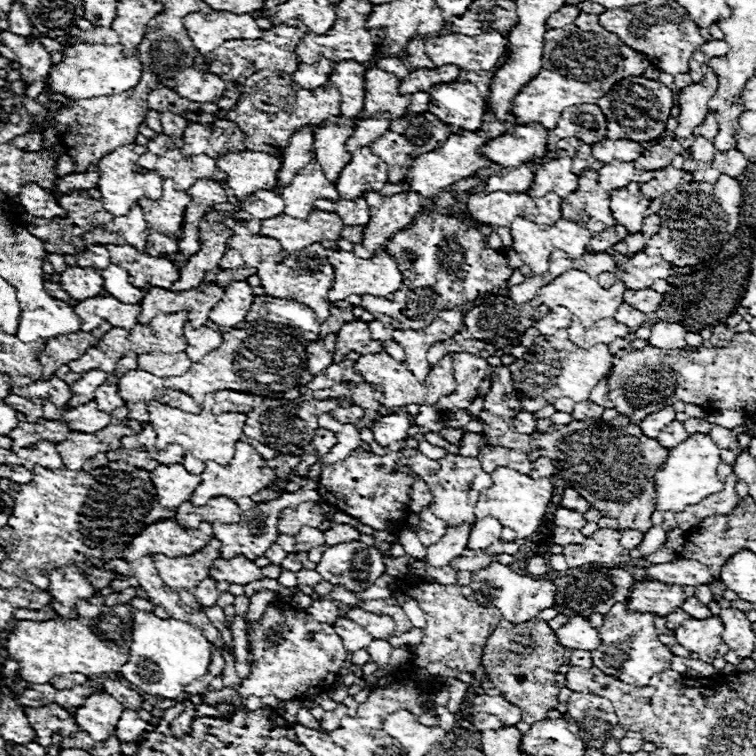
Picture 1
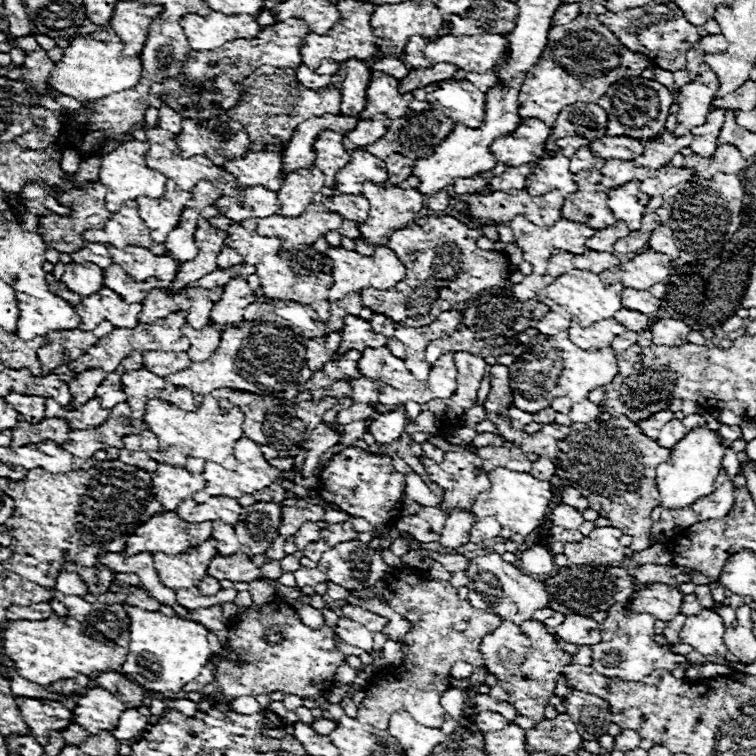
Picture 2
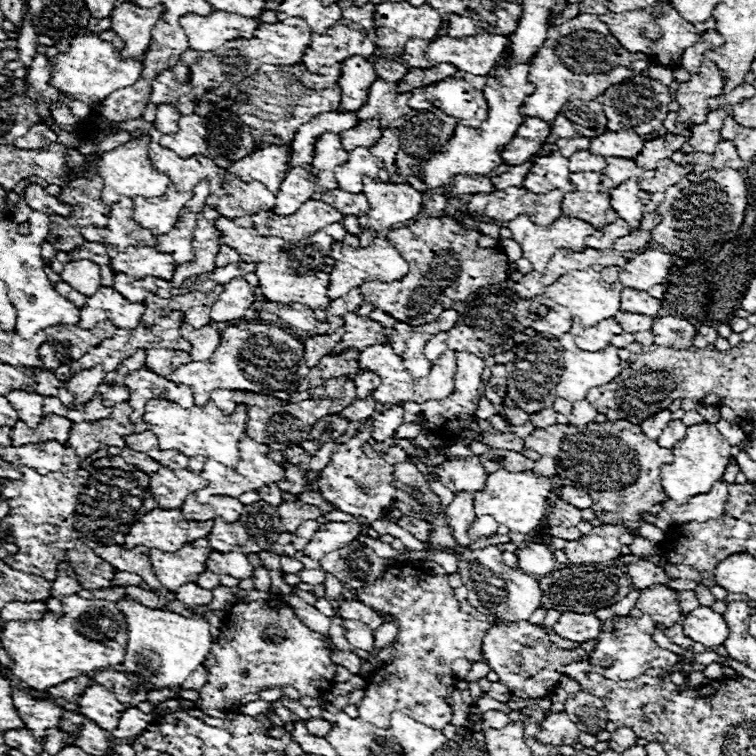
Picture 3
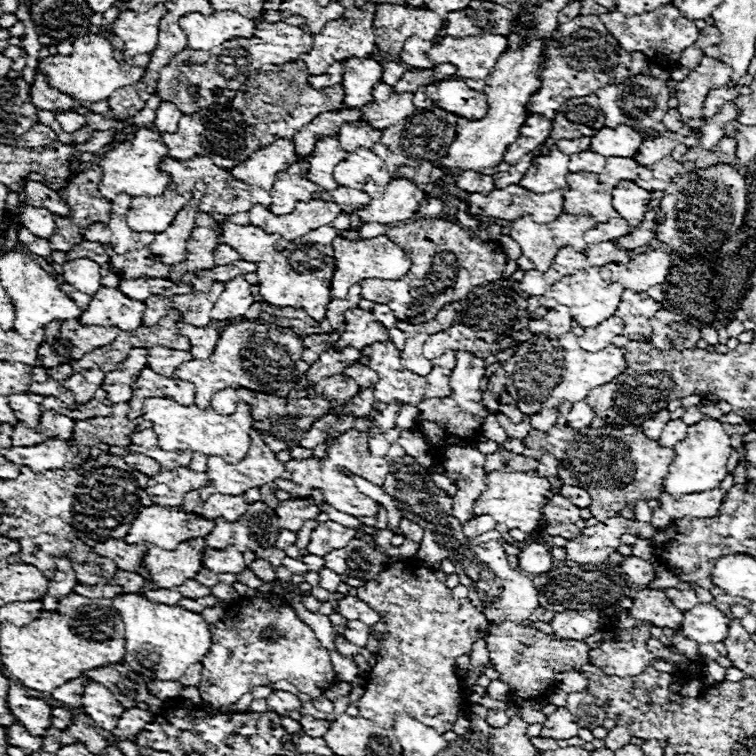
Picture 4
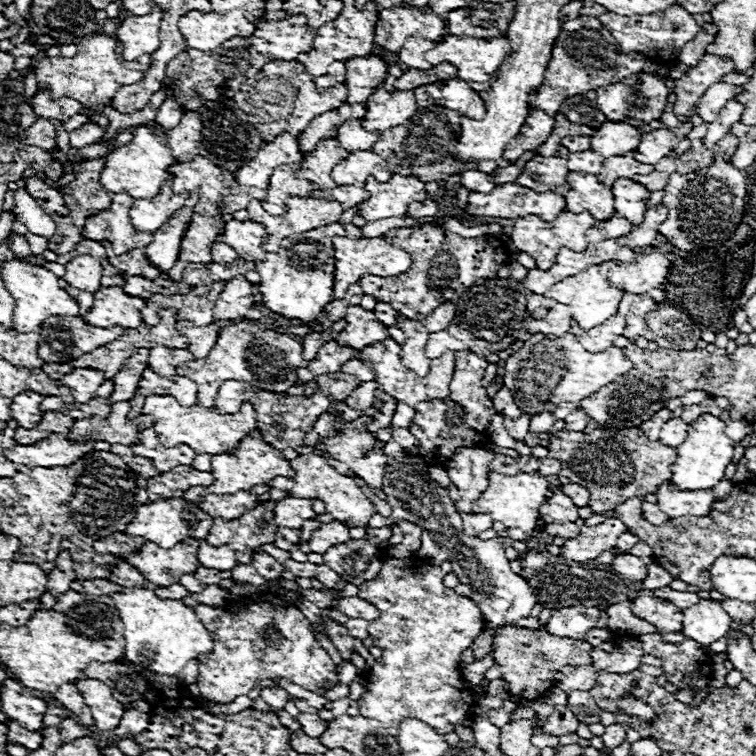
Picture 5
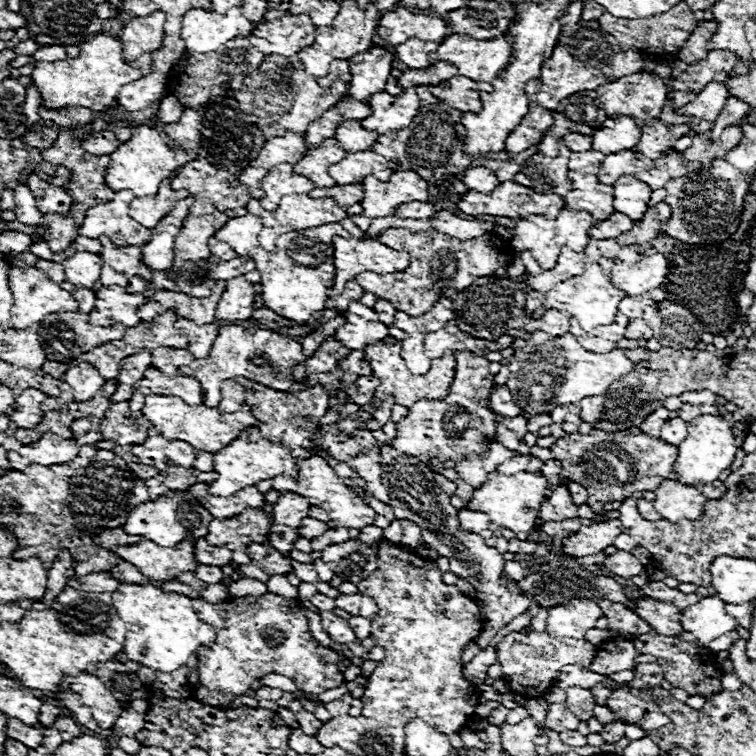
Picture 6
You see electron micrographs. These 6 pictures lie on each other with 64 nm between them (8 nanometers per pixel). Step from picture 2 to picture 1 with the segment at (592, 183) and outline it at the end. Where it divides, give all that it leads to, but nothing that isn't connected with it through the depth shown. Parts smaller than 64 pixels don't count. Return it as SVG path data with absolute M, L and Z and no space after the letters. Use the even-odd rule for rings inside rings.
M587 169L578 175L578 188L562 200L562 218L590 228L598 234L616 224L610 212L610 196L598 188L598 171Z

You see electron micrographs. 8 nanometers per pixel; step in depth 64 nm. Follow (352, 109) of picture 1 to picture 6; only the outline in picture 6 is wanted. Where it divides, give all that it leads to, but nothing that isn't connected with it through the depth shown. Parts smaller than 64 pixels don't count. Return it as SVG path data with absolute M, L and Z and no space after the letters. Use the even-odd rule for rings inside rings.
M370 48L370 52L352 56L348 60L350 82L348 98L366 102L372 94L382 92L392 70L392 54L386 48Z

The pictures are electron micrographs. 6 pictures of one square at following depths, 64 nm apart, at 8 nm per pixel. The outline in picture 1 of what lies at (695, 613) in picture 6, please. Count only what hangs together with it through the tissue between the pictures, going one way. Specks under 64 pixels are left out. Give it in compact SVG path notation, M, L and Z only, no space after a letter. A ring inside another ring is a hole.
M718 616L706 618L706 620L686 620L676 630L676 642L684 646L688 652L696 652L702 662L712 664L716 670L722 670L726 666L726 652L730 650L726 642L722 640L722 622Z

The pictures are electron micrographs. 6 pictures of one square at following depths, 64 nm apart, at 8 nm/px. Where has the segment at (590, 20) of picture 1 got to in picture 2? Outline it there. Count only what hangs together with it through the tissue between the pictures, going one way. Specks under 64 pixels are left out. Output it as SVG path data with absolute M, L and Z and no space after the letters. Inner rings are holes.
M580 14L566 26L552 26L548 36L550 40L542 50L538 64L530 70L520 88L518 116L522 116L522 120L536 118L554 128L556 116L564 106L580 100L596 102L620 78L640 76L650 66L646 56L630 52L624 44L620 44L618 38L598 22L596 14Z

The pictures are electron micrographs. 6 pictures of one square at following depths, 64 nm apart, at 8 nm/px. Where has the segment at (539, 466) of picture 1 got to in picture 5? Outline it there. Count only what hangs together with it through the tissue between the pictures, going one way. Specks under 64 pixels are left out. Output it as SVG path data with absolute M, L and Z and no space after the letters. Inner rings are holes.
M544 458L538 468L538 474L544 474L544 476L556 476L558 472L560 472L560 462L554 458Z

